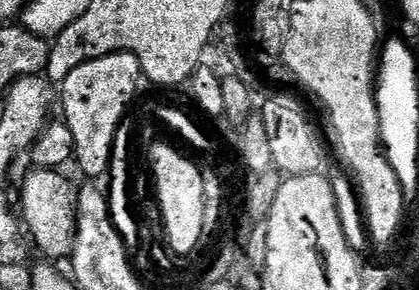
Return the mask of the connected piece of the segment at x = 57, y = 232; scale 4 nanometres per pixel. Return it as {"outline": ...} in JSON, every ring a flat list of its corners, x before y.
{"outline":[[31,169,31,174,20,185,20,218,25,233,50,260,65,259,74,248,74,234,78,231,78,195,76,186,57,169]]}

